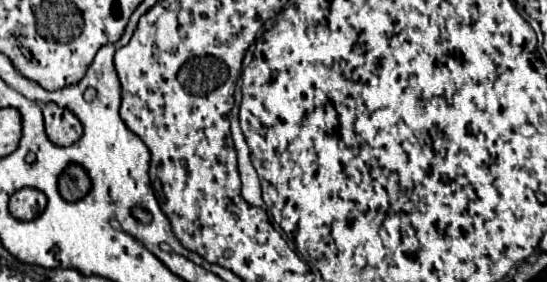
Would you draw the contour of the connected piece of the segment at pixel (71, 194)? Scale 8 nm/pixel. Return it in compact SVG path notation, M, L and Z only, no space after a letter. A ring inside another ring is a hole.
M70 164L62 172L58 184L60 184L60 196L64 200L68 200L68 202L76 202L76 200L80 200L80 198L84 198L88 194L88 190L90 190L90 176L86 174L86 170L82 166Z

